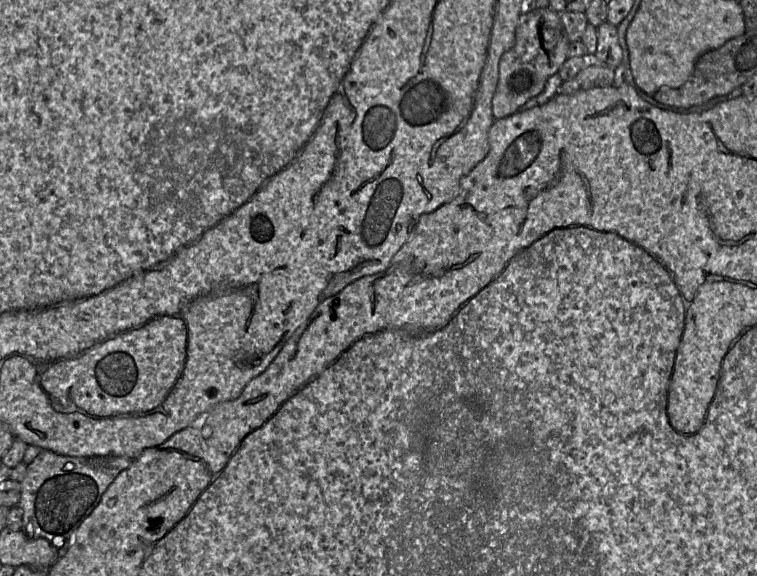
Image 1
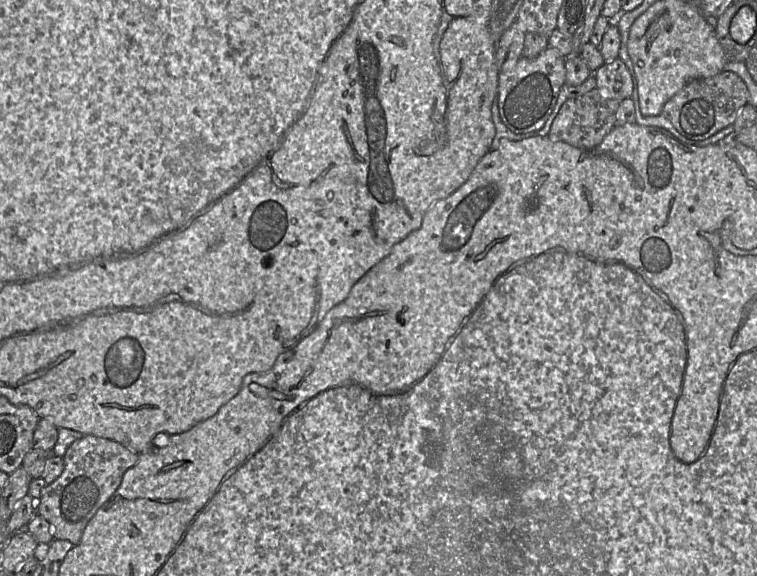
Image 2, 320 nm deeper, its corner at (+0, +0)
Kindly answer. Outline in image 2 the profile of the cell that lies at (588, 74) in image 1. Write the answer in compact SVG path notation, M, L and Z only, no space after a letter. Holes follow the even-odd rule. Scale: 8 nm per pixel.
M597 88L577 98L568 98L555 117L548 137L552 140L566 142L577 148L593 149L616 126L616 111L619 103L615 99L601 95Z

